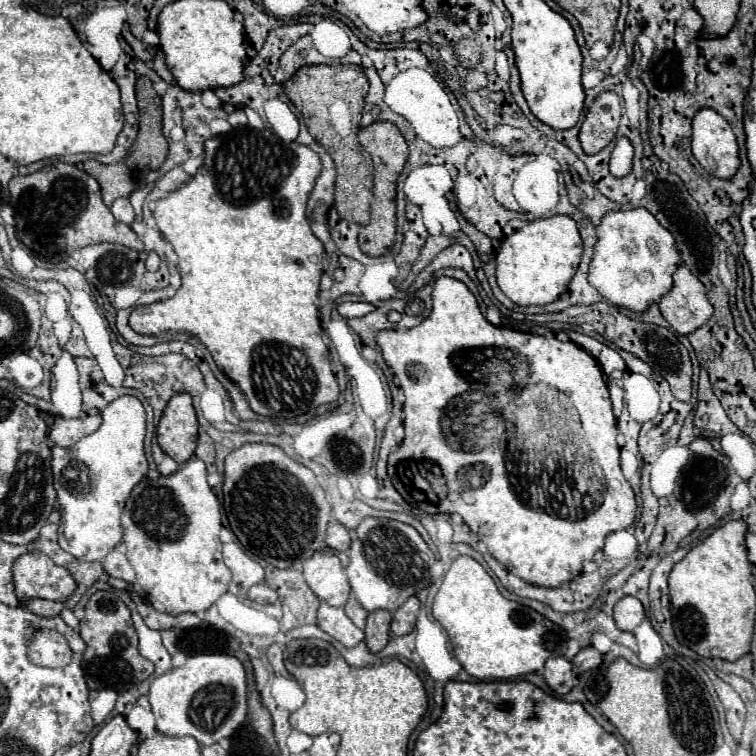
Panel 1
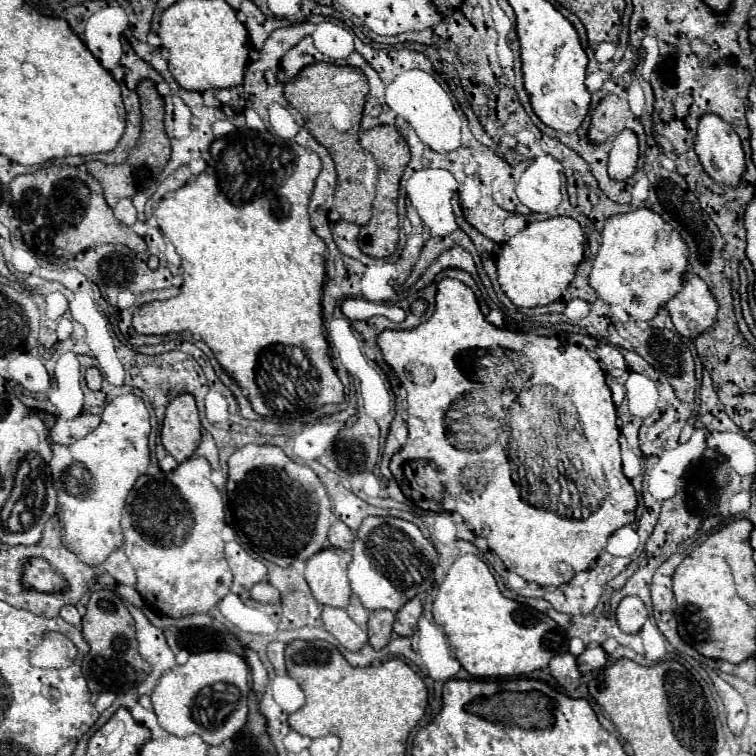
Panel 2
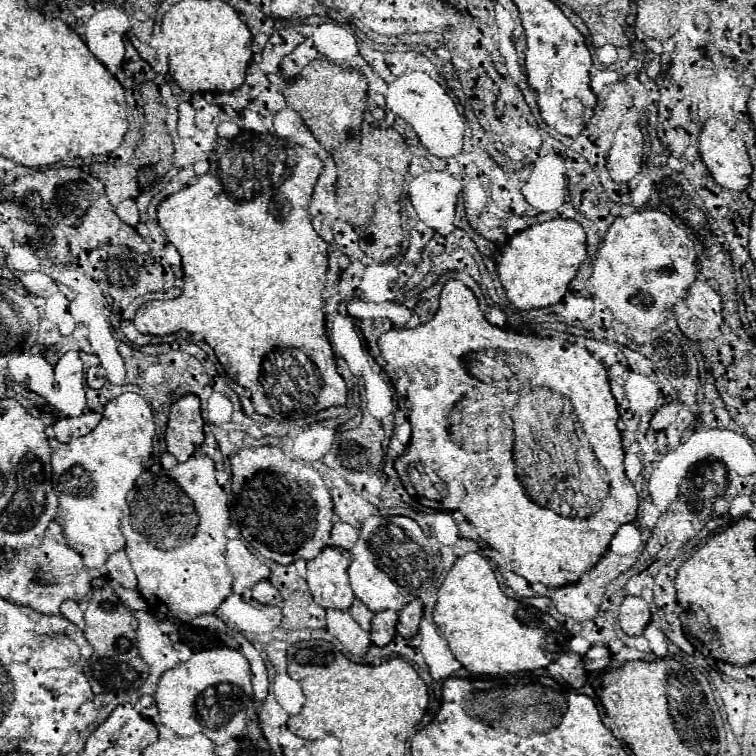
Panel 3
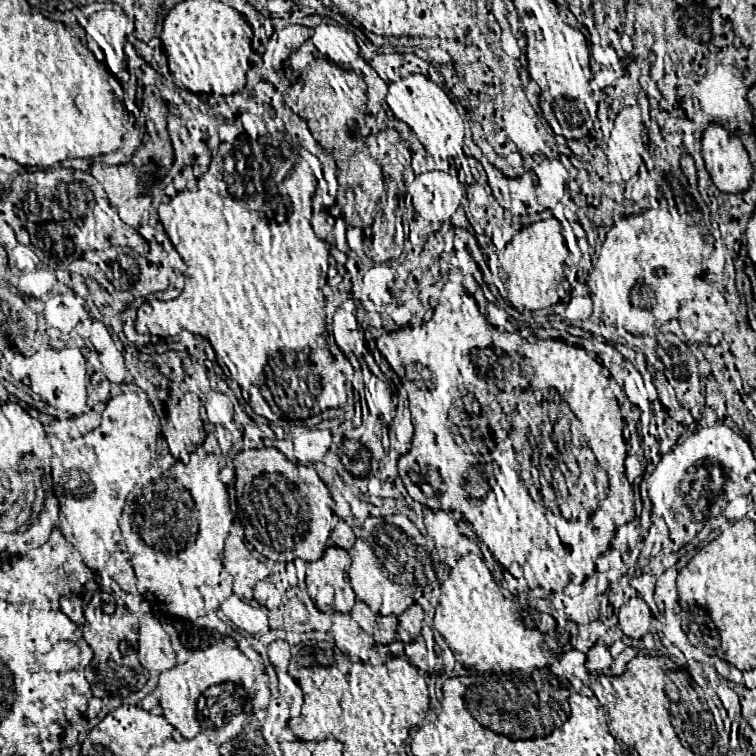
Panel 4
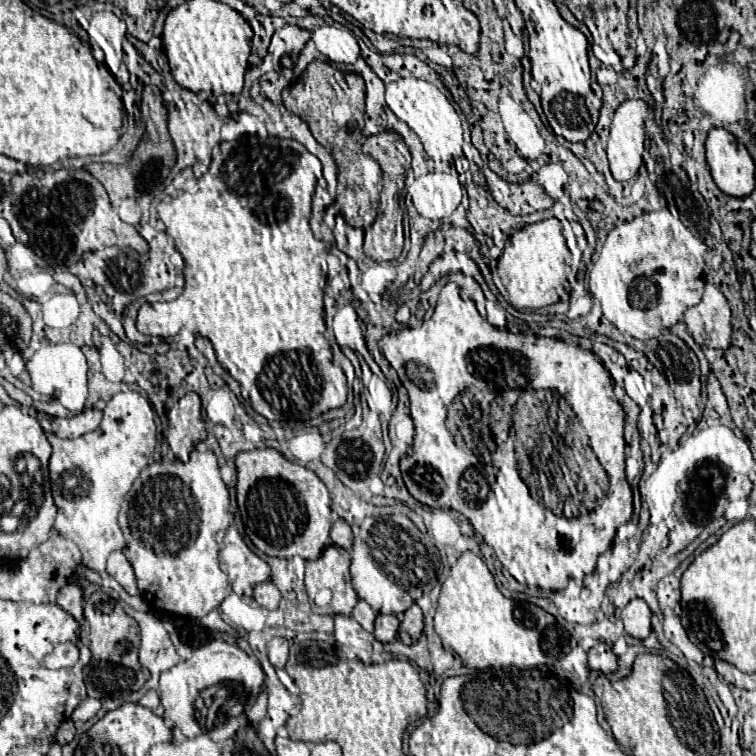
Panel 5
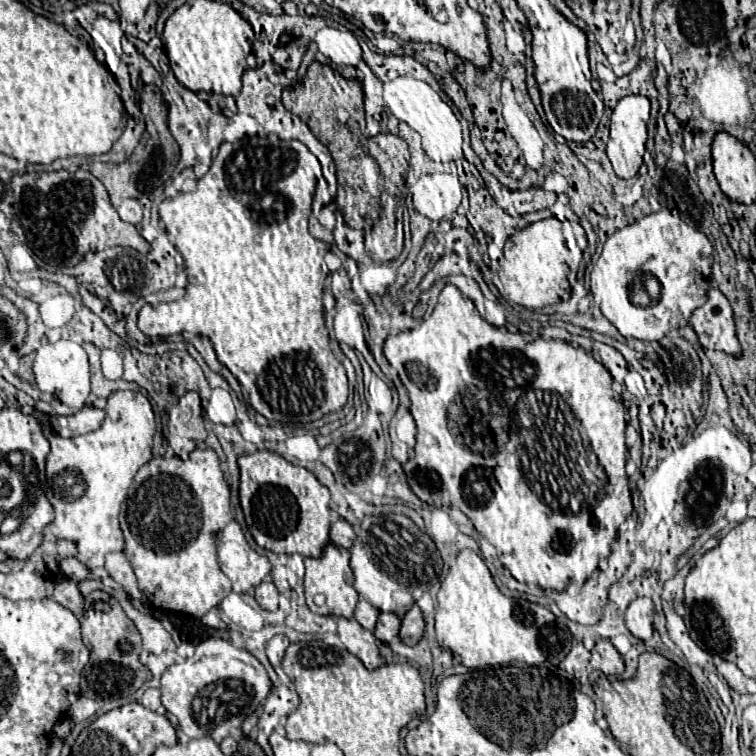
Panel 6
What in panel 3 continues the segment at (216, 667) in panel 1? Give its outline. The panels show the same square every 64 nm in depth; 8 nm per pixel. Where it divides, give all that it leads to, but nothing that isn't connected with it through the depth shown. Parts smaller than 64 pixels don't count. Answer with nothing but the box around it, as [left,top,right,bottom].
[154,634,252,746]

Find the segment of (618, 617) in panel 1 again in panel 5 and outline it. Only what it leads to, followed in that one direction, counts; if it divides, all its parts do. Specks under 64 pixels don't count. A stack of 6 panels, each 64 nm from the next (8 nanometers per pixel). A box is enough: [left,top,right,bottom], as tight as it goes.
[622,598,652,640]

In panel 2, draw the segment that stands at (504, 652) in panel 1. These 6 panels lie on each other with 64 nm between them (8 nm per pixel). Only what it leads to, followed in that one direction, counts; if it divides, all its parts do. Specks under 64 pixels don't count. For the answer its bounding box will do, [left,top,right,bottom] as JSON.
[432,554,568,678]

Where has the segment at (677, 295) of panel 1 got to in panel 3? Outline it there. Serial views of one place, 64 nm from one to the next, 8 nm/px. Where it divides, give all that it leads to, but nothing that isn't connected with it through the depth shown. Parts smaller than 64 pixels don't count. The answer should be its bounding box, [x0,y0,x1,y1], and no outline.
[672,278,722,342]

